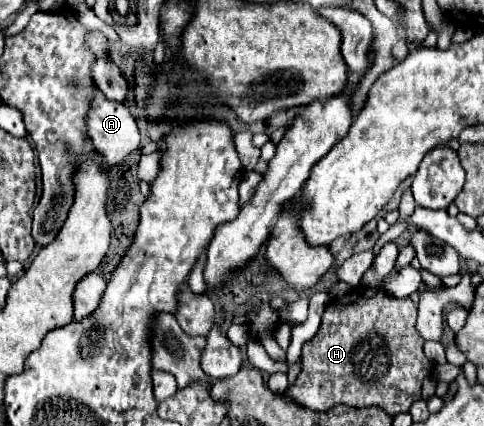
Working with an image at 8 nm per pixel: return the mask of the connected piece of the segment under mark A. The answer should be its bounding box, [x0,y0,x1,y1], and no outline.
[86,87,140,167]

